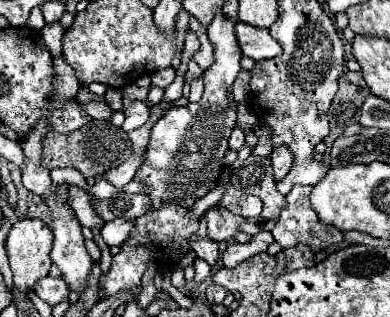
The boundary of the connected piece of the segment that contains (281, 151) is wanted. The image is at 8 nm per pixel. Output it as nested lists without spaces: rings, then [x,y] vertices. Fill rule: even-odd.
[[[286,145],[274,147],[270,159],[272,159],[272,167],[274,167],[276,181],[280,181],[290,171],[290,165],[294,163],[294,155],[290,153],[290,149],[286,149]]]

